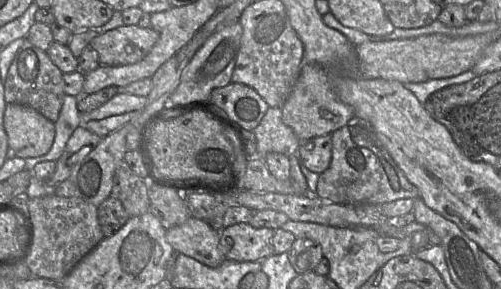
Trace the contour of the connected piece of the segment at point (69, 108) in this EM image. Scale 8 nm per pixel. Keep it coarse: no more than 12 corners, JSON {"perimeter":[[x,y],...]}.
{"perimeter":[[64,95],[55,139],[45,155],[25,158],[26,169],[57,161],[80,126],[79,97]]}

